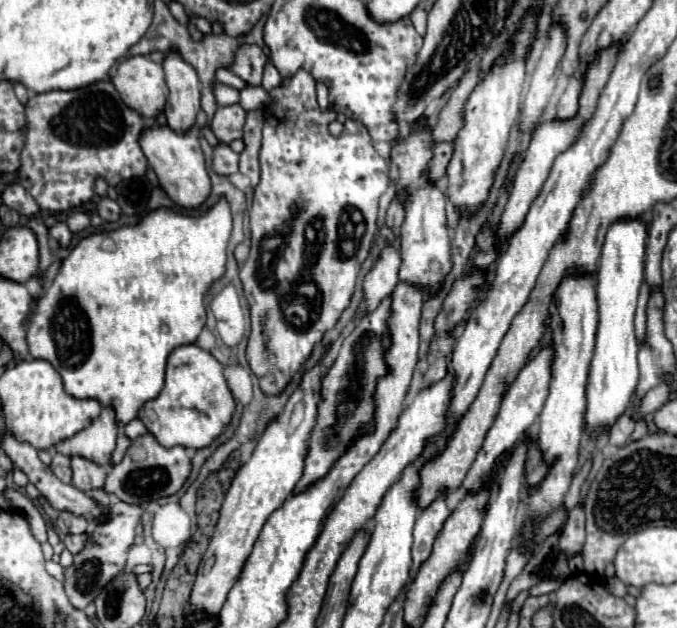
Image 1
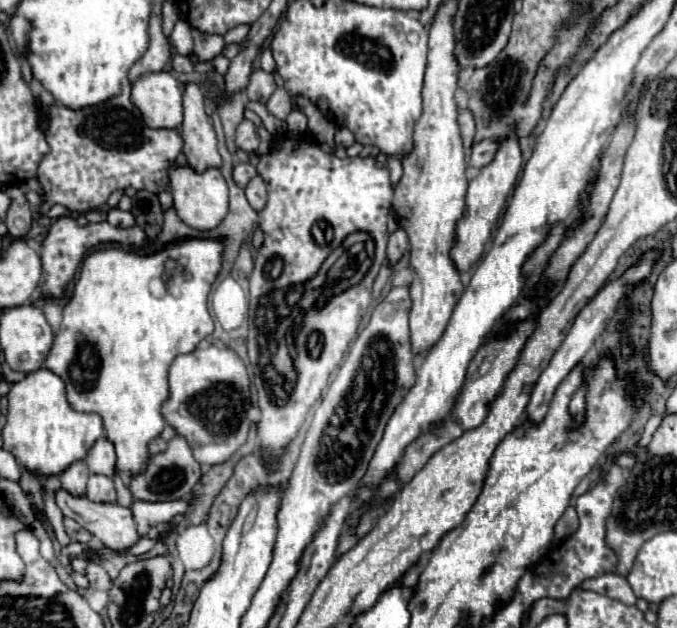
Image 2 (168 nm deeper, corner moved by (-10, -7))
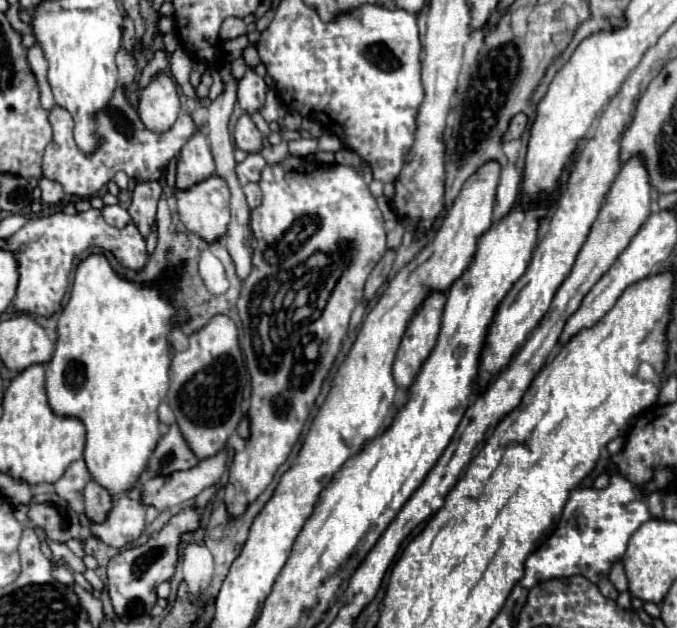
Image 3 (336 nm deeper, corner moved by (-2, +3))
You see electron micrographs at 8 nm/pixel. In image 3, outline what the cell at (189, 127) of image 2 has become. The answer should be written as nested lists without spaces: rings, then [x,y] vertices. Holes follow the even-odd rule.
[[[195,132],[181,150],[177,162],[177,188],[187,190],[215,174],[215,162],[211,158],[209,142],[201,132]]]

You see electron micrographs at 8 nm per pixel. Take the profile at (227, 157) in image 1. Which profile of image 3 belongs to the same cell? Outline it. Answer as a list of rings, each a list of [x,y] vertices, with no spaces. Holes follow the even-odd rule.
[[[249,154],[241,164],[237,164],[237,176],[239,182],[245,186],[249,182],[259,182],[261,180],[261,172],[267,166],[267,162],[263,160],[261,154]]]

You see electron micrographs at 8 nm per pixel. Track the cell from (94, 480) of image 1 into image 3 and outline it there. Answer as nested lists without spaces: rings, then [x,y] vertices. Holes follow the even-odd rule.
[[[89,482],[85,486],[85,514],[93,524],[101,524],[107,520],[107,514],[113,506],[113,498],[105,488],[101,488],[97,482]]]

